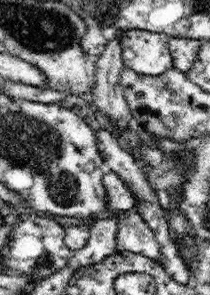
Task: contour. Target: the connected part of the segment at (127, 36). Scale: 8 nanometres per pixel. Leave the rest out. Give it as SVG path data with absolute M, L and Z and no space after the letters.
M140 29L122 30L119 42L125 67L142 75L160 75L169 70L173 67L170 38L165 33Z

